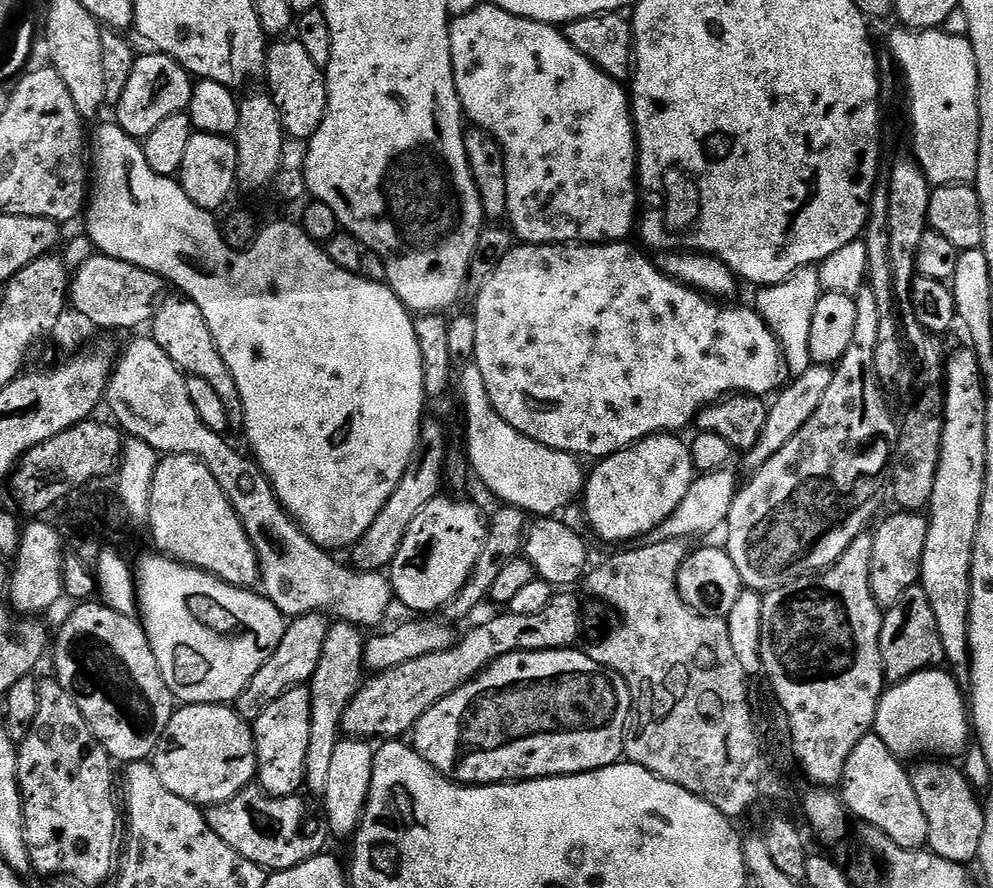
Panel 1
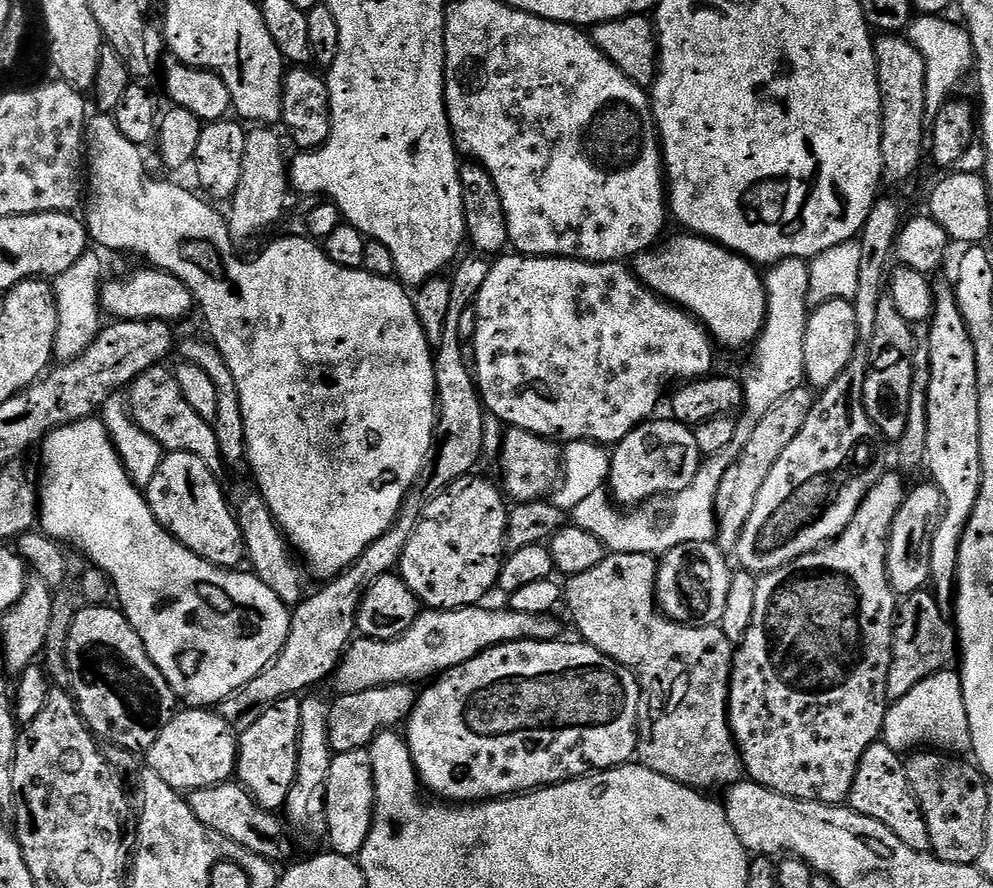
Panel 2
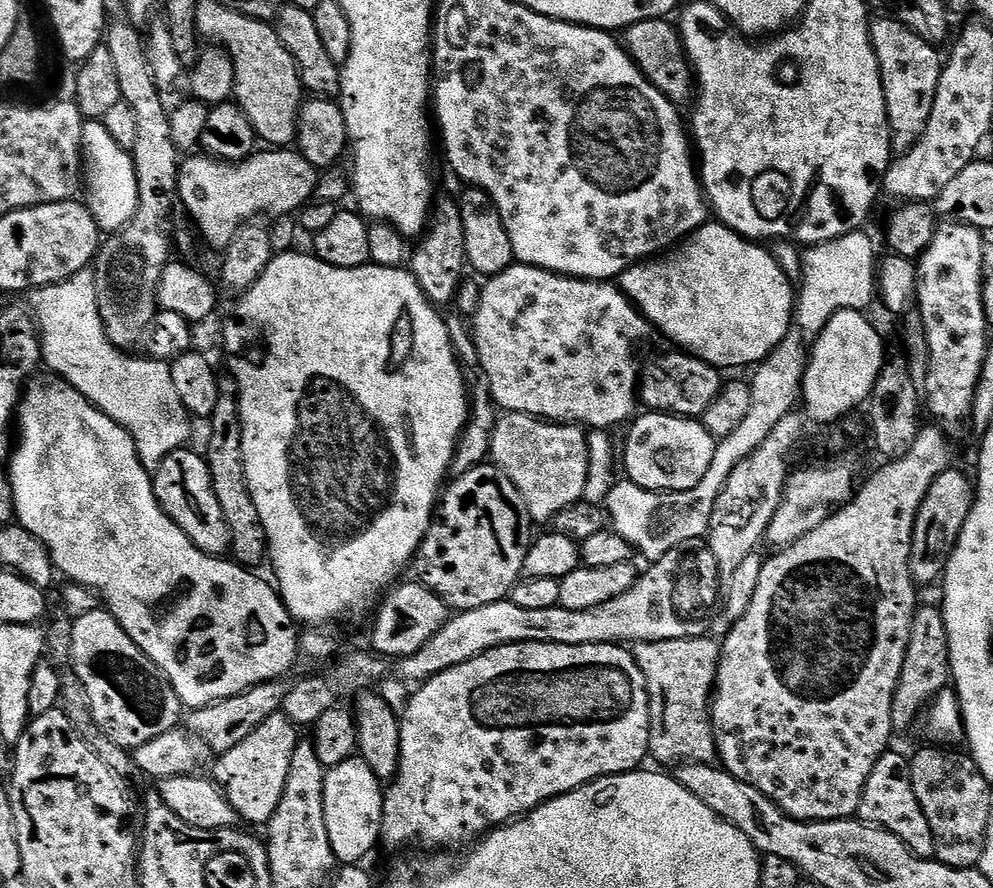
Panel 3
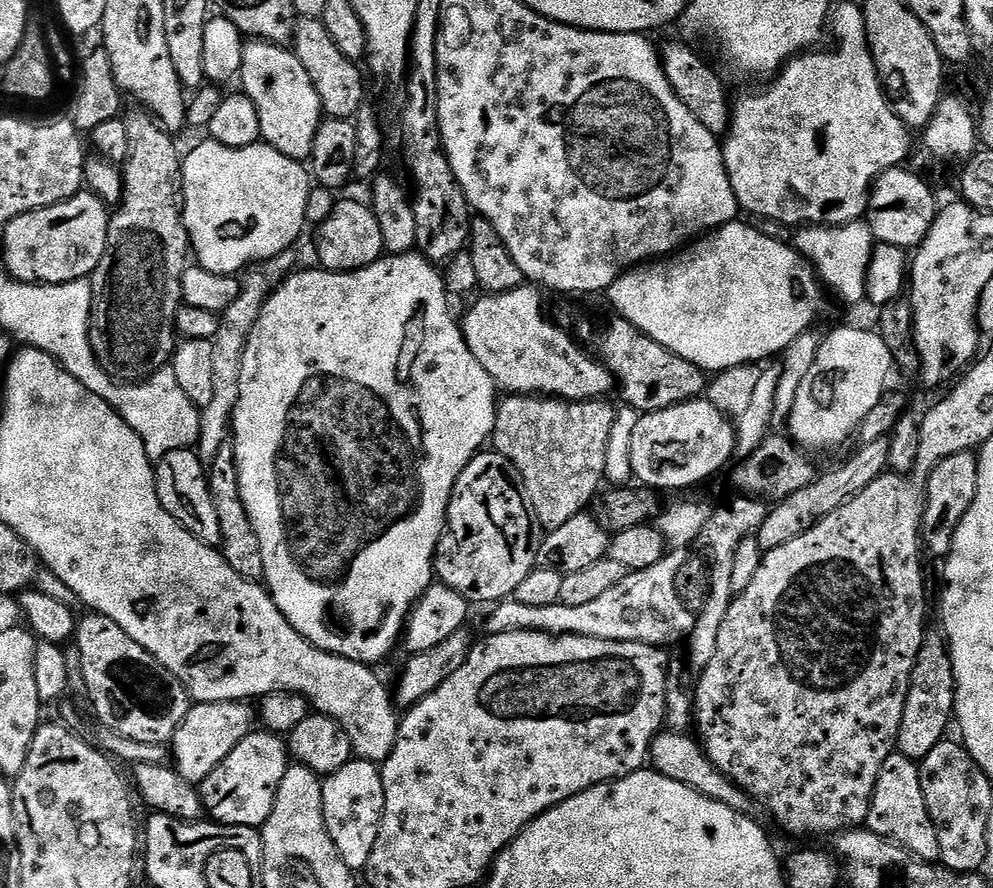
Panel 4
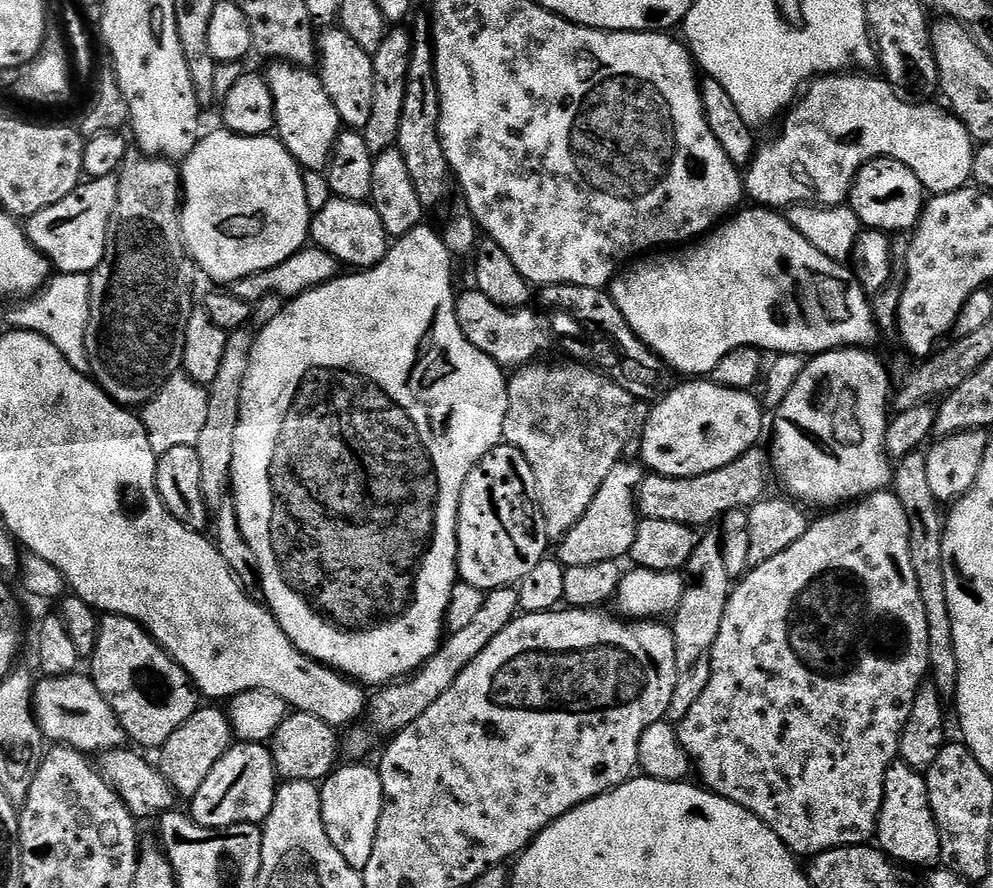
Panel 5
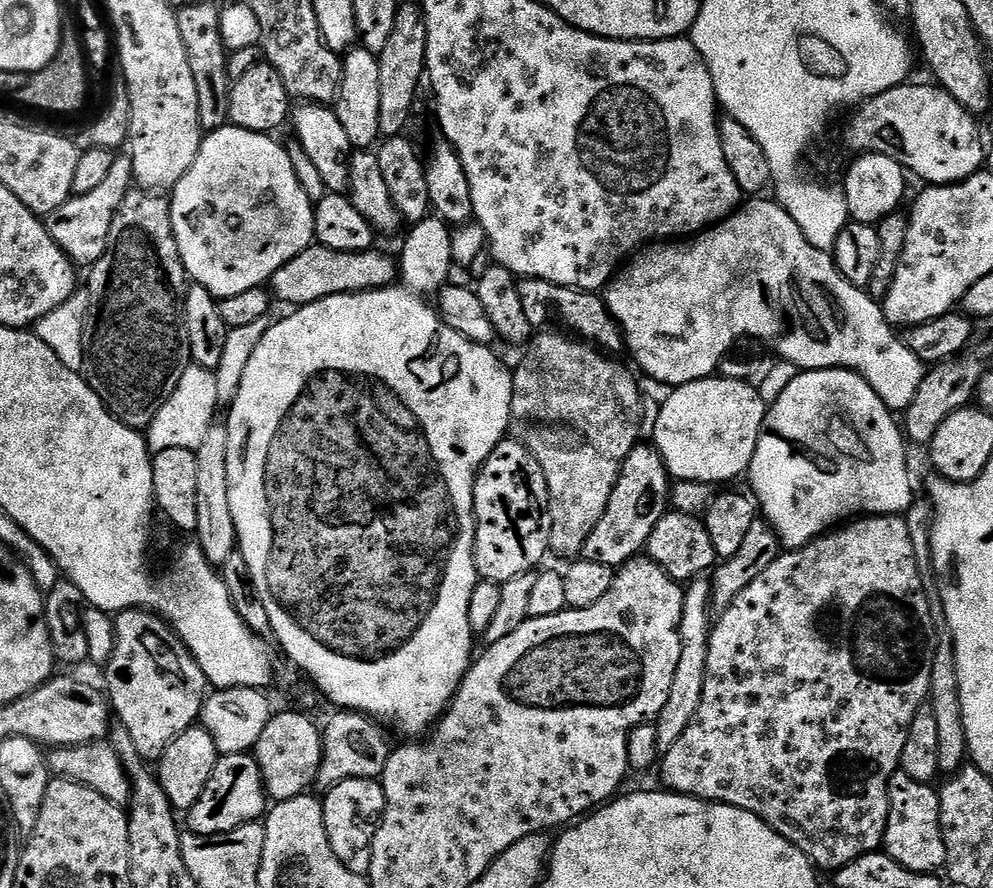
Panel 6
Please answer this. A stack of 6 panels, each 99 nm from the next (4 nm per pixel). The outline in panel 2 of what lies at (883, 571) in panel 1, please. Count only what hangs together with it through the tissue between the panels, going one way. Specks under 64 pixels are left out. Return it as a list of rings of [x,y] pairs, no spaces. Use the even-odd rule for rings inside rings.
[[[931,482],[920,484],[909,491],[898,514],[892,523],[888,535],[888,557],[886,570],[888,581],[897,597],[903,598],[921,591],[930,581],[930,542],[934,538],[934,530],[938,530],[940,519],[944,513],[944,499]]]

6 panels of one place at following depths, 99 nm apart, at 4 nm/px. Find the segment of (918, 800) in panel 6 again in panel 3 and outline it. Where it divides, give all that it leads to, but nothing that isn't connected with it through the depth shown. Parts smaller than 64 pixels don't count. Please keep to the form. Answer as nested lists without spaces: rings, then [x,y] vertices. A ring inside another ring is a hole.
[[[895,750],[884,752],[882,758],[874,762],[874,770],[870,770],[870,778],[866,778],[866,790],[862,790],[858,816],[865,824],[875,824],[894,834],[916,856],[931,860],[936,855],[934,834],[930,830],[930,822],[926,822],[926,814],[922,814],[922,806],[918,806],[918,797],[910,782],[909,763],[907,755]]]

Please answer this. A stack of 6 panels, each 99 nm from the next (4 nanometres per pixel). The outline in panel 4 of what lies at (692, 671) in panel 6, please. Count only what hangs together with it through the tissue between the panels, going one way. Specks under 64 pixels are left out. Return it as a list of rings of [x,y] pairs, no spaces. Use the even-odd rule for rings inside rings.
[[[745,496],[735,497],[729,504],[724,504],[720,509],[709,511],[706,526],[702,526],[698,541],[699,551],[706,565],[706,595],[704,604],[700,607],[698,618],[694,622],[694,630],[686,638],[688,644],[688,664],[696,674],[710,666],[710,658],[714,658],[714,650],[718,650],[718,629],[726,618],[726,610],[732,605],[732,583],[730,574],[734,574],[734,550],[738,550],[740,543],[753,535],[757,528],[762,526],[766,518],[769,505],[763,499]]]

